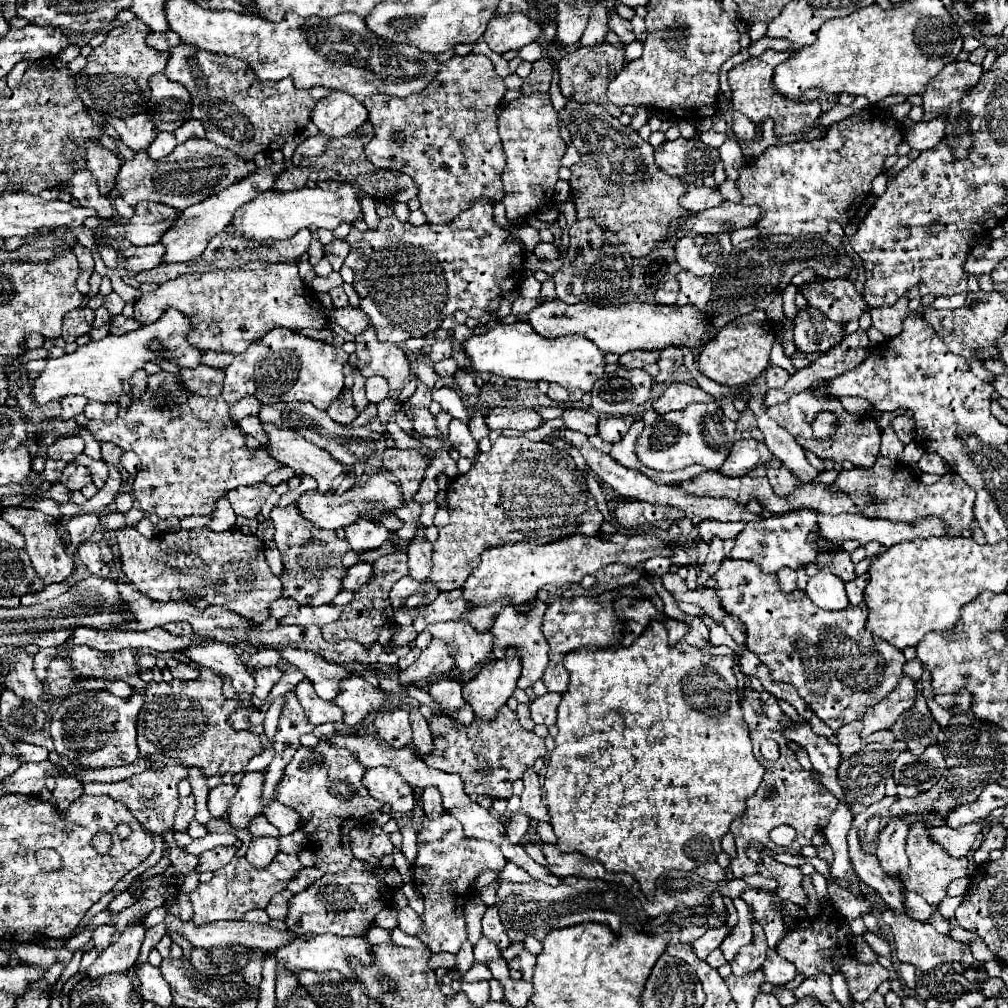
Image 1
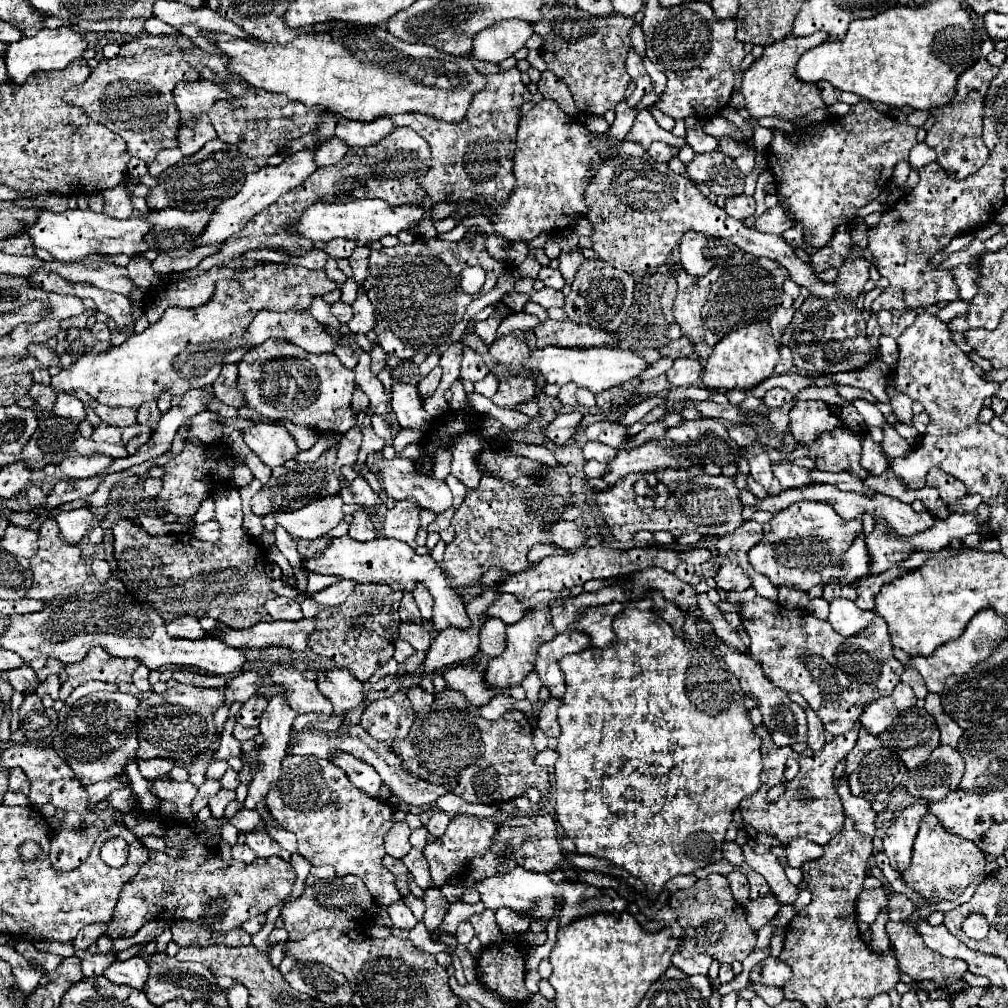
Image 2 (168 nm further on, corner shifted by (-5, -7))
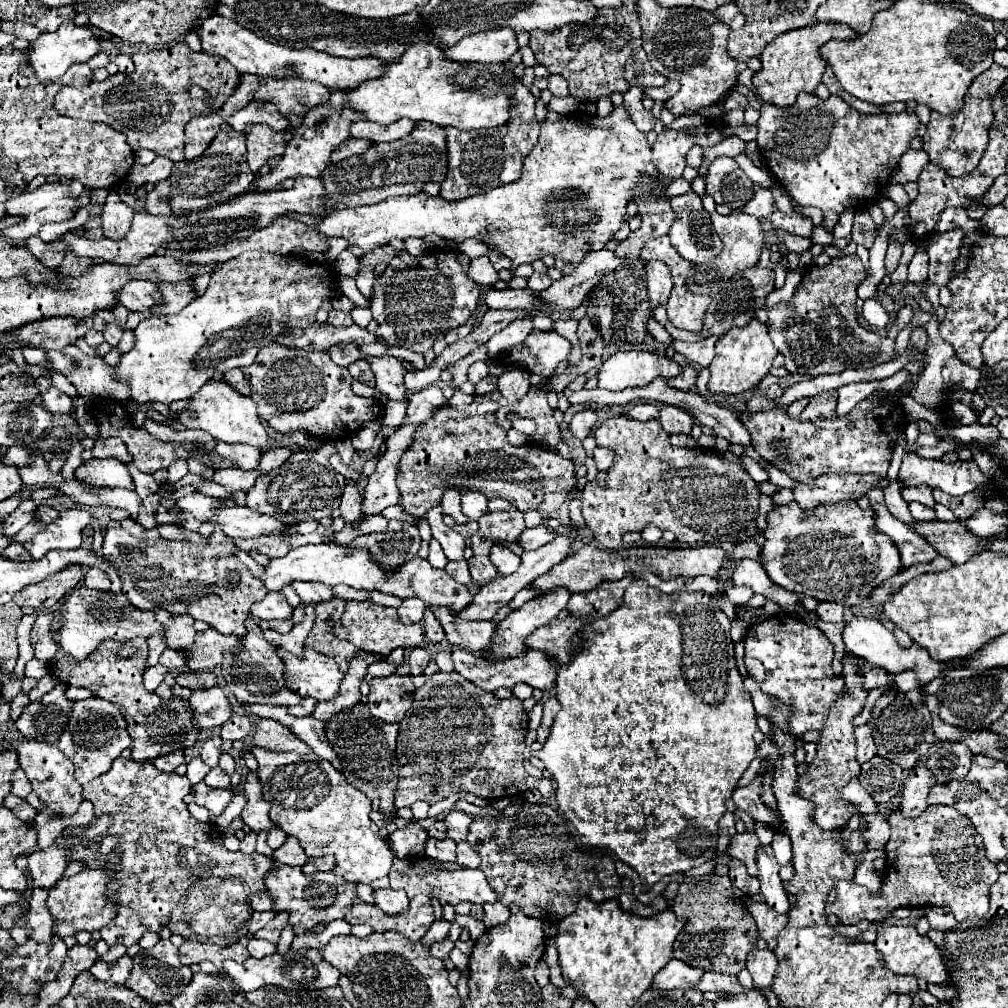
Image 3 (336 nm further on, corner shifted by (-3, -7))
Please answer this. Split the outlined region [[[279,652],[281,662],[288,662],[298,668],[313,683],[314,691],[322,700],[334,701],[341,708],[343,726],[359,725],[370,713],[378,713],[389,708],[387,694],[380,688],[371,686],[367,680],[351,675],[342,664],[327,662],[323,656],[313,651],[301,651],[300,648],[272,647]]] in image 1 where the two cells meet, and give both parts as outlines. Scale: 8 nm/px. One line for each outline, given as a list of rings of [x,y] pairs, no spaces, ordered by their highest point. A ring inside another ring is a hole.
[[[272,647],[272,650],[279,652],[281,662],[288,662],[301,670],[322,700],[334,701],[340,691],[340,683],[351,675],[342,664],[327,662],[317,652],[292,647]]]
[[[349,675],[340,683],[340,691],[334,702],[341,708],[341,724],[345,727],[359,725],[370,713],[389,708],[387,694],[357,675]]]

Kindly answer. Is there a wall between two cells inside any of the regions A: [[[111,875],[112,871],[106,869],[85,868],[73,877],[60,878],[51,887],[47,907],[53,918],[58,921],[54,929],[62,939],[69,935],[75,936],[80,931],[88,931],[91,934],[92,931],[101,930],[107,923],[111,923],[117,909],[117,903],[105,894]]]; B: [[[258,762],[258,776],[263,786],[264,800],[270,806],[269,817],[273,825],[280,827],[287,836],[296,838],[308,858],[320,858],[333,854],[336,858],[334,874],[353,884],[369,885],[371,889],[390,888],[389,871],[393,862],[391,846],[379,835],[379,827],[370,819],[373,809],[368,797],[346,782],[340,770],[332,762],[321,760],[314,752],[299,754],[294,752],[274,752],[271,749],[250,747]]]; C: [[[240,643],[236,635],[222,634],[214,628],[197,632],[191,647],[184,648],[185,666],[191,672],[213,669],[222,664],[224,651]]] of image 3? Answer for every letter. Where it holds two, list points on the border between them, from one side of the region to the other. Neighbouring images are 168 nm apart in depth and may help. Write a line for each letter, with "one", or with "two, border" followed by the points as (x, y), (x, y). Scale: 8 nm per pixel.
A: one
B: one
C: one

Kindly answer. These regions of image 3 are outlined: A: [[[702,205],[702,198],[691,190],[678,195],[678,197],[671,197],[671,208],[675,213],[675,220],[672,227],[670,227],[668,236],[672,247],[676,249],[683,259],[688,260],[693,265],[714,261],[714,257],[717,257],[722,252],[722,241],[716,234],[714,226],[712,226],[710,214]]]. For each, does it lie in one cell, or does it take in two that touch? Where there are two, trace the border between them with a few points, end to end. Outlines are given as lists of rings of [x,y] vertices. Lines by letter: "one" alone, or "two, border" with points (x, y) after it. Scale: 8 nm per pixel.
A: one

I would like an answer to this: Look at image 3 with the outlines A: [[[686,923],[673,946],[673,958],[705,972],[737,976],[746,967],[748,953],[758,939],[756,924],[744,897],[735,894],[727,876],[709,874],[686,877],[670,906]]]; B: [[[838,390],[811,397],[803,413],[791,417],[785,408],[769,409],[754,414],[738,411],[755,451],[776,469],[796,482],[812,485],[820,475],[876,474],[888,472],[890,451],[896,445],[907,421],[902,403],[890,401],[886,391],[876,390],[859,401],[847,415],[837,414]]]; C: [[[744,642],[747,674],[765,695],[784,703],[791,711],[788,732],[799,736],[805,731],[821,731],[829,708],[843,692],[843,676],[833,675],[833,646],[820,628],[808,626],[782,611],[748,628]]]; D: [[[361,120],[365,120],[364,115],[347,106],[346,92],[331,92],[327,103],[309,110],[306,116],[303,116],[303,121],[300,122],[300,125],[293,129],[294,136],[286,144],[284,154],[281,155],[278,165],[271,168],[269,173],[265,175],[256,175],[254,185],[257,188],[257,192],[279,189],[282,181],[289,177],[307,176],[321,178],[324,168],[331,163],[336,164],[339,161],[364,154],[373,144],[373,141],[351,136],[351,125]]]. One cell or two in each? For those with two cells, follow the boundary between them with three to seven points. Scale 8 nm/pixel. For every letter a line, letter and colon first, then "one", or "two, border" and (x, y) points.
A: one
B: one
C: one
D: two, border (351, 136), (346, 138), (330, 154), (331, 162)

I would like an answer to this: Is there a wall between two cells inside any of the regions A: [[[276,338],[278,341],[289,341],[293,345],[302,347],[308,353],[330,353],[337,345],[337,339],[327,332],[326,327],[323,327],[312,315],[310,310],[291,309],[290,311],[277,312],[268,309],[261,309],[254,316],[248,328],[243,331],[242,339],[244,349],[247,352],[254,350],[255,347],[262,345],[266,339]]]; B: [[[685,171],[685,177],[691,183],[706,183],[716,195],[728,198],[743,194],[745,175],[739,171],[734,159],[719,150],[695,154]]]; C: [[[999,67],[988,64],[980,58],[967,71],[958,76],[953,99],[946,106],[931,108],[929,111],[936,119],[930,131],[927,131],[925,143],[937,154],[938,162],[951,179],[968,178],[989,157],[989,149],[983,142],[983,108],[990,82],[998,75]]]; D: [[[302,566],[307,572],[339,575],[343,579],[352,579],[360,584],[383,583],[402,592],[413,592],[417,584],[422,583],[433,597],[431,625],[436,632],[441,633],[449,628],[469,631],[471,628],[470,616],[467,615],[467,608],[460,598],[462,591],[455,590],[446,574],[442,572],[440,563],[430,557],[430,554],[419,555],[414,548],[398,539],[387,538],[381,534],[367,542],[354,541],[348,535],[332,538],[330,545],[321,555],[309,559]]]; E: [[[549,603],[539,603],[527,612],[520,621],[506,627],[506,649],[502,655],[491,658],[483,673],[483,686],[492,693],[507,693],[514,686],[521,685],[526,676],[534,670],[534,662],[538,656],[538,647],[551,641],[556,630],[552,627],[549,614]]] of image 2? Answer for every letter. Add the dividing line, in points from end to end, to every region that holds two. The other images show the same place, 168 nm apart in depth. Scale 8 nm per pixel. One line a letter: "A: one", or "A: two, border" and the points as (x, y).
A: one
B: one
C: one
D: one
E: one

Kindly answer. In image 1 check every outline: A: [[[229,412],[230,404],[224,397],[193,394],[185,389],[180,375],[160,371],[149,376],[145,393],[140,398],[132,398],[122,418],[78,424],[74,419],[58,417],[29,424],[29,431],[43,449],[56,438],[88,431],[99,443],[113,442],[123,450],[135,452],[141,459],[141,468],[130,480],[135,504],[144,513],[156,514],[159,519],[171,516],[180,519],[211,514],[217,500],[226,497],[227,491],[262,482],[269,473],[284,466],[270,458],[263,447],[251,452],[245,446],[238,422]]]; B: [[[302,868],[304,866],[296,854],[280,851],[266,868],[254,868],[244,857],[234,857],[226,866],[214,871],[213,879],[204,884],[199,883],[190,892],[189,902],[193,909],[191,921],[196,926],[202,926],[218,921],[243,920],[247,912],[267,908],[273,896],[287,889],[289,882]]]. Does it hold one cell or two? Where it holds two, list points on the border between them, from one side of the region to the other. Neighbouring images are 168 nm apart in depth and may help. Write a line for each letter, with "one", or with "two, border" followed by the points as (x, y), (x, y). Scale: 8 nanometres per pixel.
A: one
B: one

